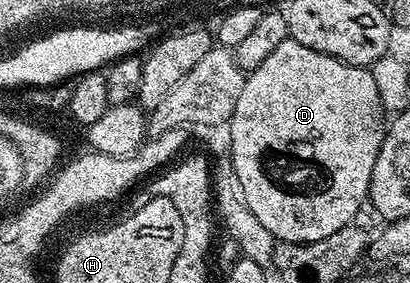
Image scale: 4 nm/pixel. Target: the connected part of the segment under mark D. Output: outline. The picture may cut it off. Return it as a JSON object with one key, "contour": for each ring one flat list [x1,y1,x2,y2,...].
{"contour":[[291,37,286,38,257,68,247,72,242,89,242,97,238,97,238,105,234,109,227,128,228,135,232,138,230,150,232,152,232,164,236,179,240,183,240,194,244,196,244,203,270,229,270,233,277,241,286,243,309,243,310,241,322,241,322,237,330,237,337,229,349,226,352,219,360,211,360,206,365,206,370,189,370,177,374,173,374,161,380,152,380,146,384,143,386,134,386,112,380,105,378,88,374,86,374,77,371,70,366,67,355,67,335,59,333,55,323,55,306,45,298,45]]}

